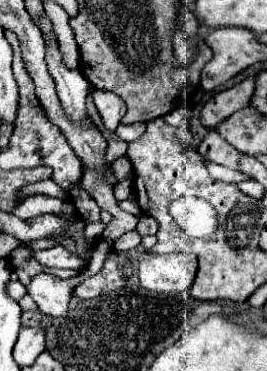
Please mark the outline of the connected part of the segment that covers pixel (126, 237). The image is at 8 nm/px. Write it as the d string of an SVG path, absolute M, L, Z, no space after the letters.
M134 229L125 233L114 242L114 250L128 251L138 246L140 242L141 236L136 231L136 229Z

